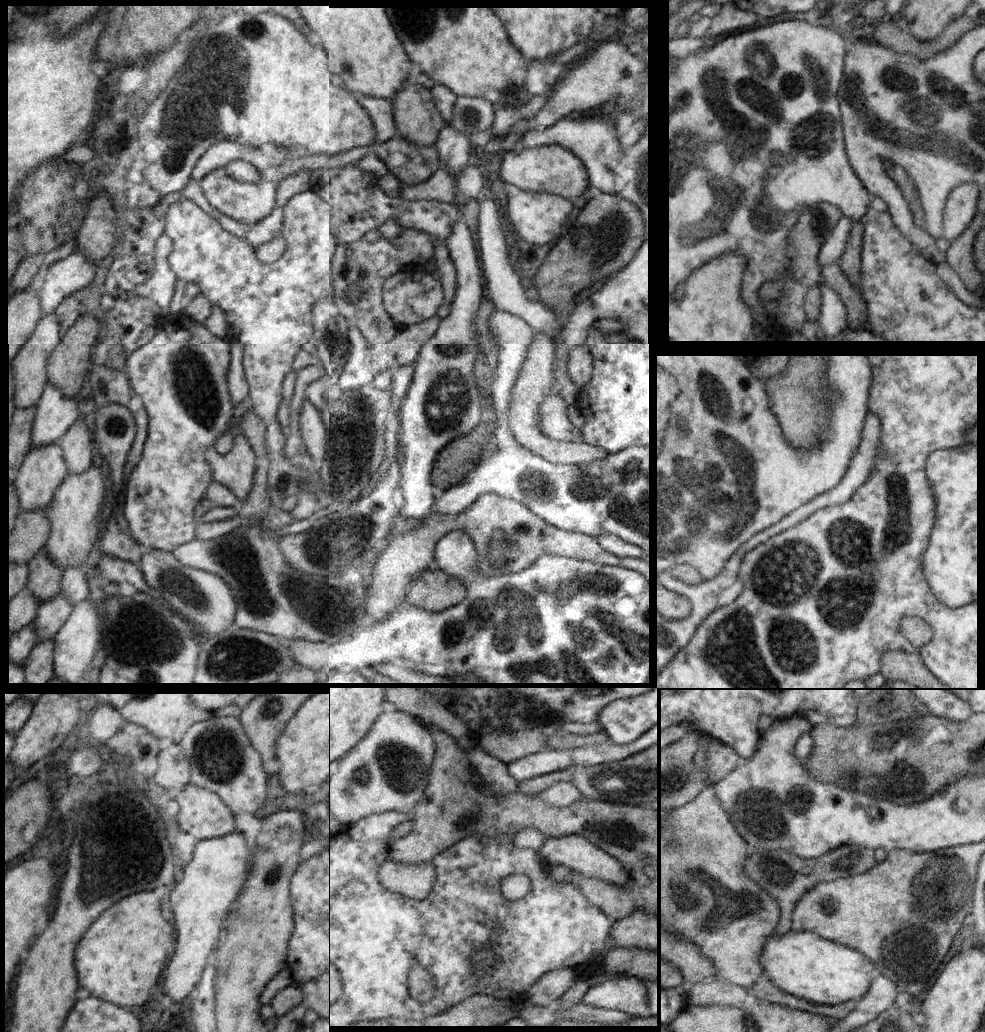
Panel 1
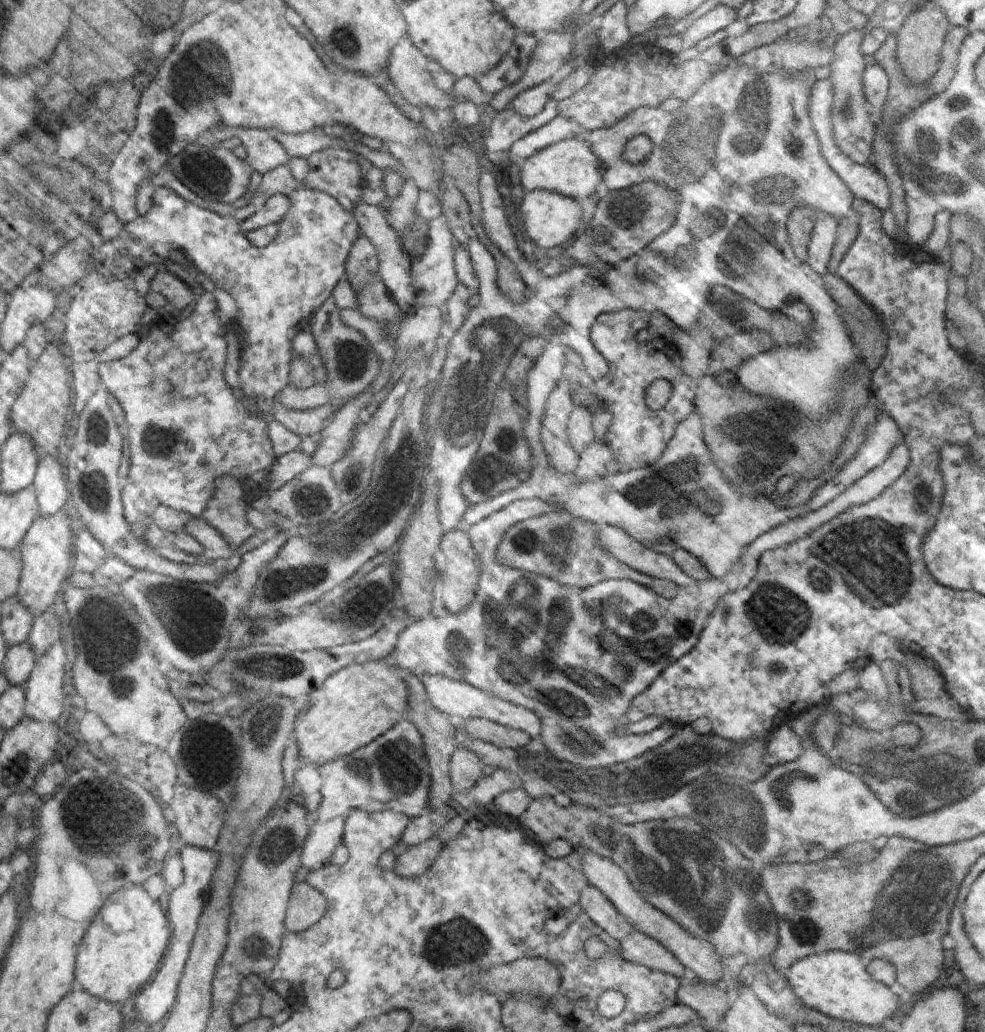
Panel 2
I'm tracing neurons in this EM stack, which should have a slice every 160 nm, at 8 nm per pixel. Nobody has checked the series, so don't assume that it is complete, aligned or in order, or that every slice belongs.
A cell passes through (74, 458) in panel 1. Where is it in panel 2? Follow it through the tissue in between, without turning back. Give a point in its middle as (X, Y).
(49, 484)

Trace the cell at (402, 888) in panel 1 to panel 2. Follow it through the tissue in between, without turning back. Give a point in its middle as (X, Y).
(416, 861)

